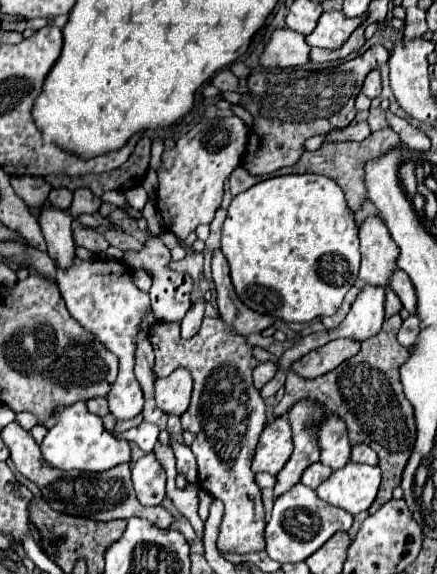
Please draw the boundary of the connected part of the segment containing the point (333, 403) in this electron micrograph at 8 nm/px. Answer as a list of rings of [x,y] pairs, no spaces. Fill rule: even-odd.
[[[400,314],[386,318],[378,336],[364,340],[360,352],[354,358],[342,362],[338,368],[334,368],[332,372],[328,372],[320,378],[306,380],[294,372],[288,372],[286,386],[284,386],[284,398],[272,410],[272,418],[280,418],[280,416],[288,414],[292,404],[296,404],[300,400],[314,400],[314,402],[322,404],[326,410],[330,410],[332,414],[338,414],[346,422],[352,446],[368,444],[378,454],[378,460],[380,460],[378,466],[382,470],[382,484],[380,484],[374,504],[370,506],[370,514],[374,514],[380,506],[384,506],[388,500],[392,500],[392,490],[400,484],[402,470],[412,454],[414,438],[416,438],[414,408],[402,392],[400,374],[398,374],[398,368],[410,356],[410,352],[396,340],[400,326],[402,326]]]

